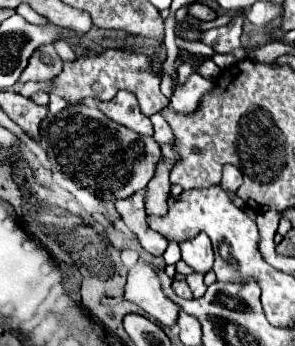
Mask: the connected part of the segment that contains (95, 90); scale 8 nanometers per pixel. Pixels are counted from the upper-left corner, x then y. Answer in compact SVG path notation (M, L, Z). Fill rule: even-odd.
M88 50L86 56L78 56L78 60L66 62L62 74L52 84L54 84L52 94L58 94L68 102L80 102L84 98L110 100L118 90L130 90L136 94L142 106L142 112L146 116L152 116L168 106L166 96L160 92L160 78L154 76L154 72L150 70L150 58L136 52L106 50L106 52L94 54L92 50Z

